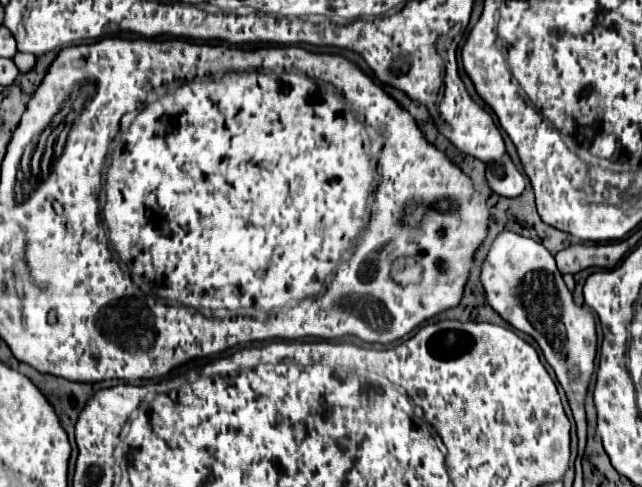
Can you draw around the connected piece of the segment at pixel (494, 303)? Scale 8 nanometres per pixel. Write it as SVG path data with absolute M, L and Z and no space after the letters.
M500 231L492 243L492 247L486 253L486 259L482 263L482 271L480 271L480 281L488 299L488 305L498 311L498 315L508 321L514 329L528 333L536 339L536 343L540 345L546 361L550 363L550 367L554 369L562 389L566 391L566 399L570 403L574 421L576 421L576 431L578 431L578 457L582 457L584 453L584 445L586 445L586 413L584 413L584 397L588 391L588 383L594 371L594 357L596 357L596 325L594 325L594 317L578 307L572 299L572 293L566 289L564 281L562 281L562 273L556 267L556 261L552 257L552 253L536 243L534 239L526 239L518 233L512 231Z

